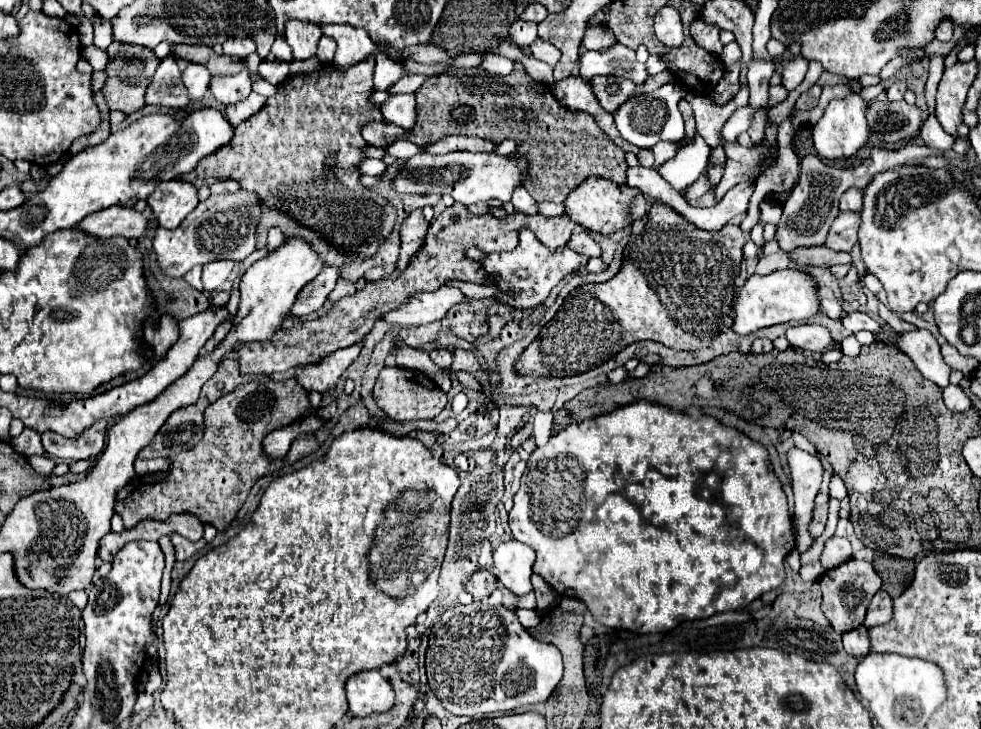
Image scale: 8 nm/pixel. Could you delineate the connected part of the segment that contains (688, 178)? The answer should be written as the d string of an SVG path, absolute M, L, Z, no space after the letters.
M696 136L694 144L680 148L672 160L668 160L660 166L658 174L676 192L680 192L684 196L686 188L690 184L694 184L698 180L698 176L702 174L706 162L708 162L708 154L710 154L710 146L700 136Z

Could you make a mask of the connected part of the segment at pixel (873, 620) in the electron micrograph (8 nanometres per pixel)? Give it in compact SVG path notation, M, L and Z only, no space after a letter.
M880 590L870 602L864 626L872 628L878 624L886 624L890 618L892 618L892 598L884 590Z

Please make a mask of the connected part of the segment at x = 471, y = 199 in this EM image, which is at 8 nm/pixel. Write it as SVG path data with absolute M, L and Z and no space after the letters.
M448 152L444 156L418 154L406 162L406 168L396 178L396 190L408 194L450 194L456 202L476 204L492 198L510 202L512 192L524 186L528 178L528 156L512 152L500 156L496 152Z

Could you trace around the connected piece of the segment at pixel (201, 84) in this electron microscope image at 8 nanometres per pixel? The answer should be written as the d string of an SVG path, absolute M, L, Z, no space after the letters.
M188 64L188 68L184 70L184 84L188 88L188 98L190 100L202 100L202 96L206 94L208 86L210 86L210 72L206 66L200 64Z

